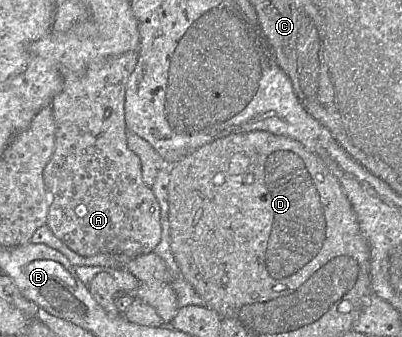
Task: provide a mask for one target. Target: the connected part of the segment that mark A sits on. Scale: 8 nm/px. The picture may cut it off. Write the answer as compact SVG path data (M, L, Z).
M130 51L108 58L89 67L86 72L76 79L65 79L63 90L51 102L55 120L55 149L52 157L43 170L43 181L50 195L50 207L47 216L47 225L60 241L75 253L90 257L97 254L126 254L131 257L152 252L161 236L160 208L150 189L142 180L140 160L136 154L129 150L126 140L125 124L125 92L130 75L137 64L137 52Z

